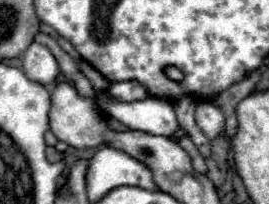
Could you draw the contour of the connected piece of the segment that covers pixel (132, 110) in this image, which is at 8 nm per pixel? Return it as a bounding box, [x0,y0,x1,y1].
[95,93,179,137]

